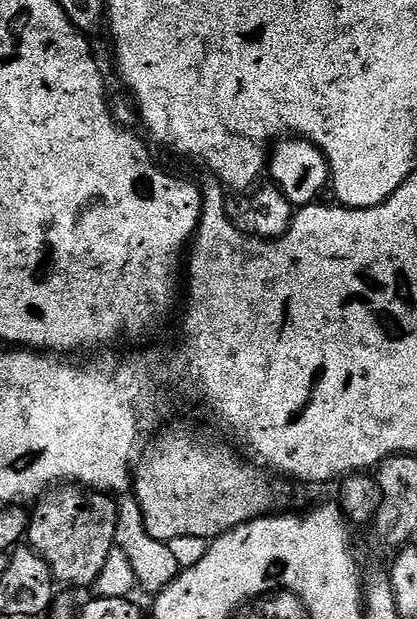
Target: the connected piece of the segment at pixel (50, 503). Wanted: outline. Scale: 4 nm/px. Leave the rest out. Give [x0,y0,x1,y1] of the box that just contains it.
[27,483,119,590]

